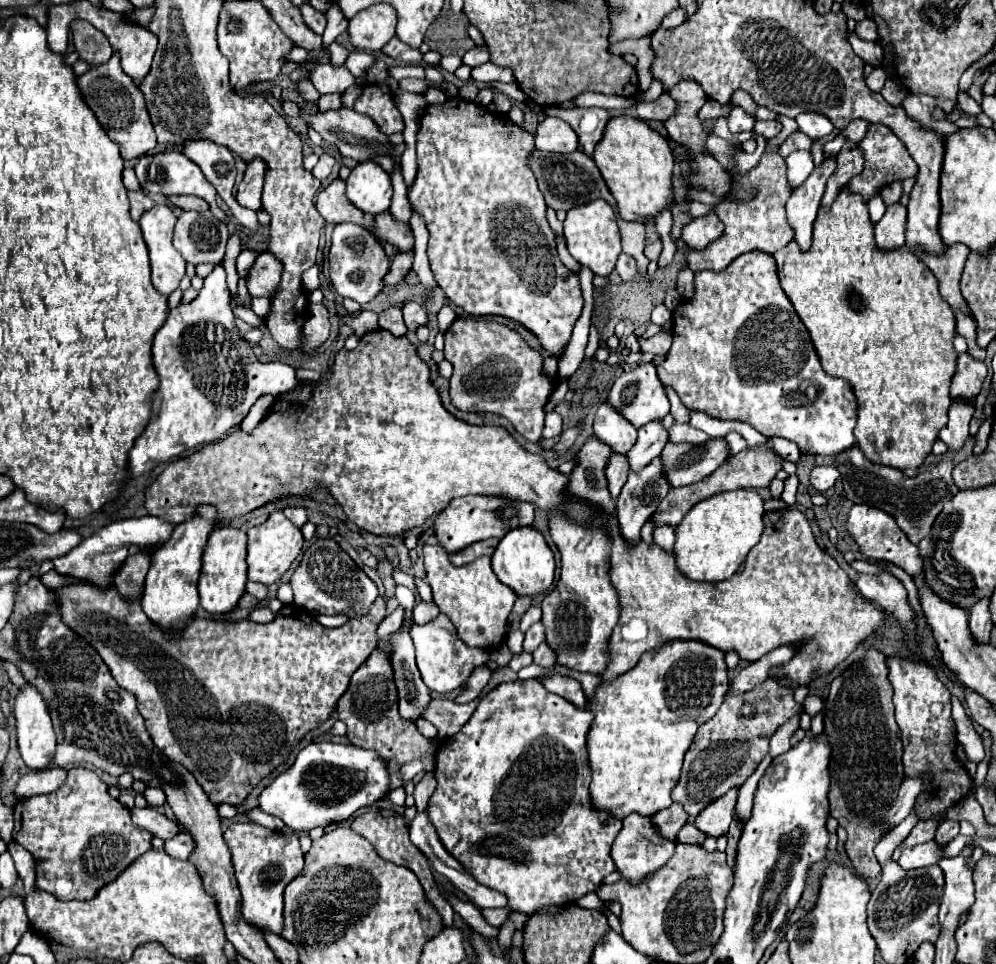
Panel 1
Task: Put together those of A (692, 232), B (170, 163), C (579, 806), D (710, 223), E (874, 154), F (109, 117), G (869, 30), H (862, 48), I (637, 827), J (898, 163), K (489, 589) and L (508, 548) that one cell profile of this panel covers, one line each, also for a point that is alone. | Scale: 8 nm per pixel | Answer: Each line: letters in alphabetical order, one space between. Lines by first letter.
A D
B
C
E J
F
G
H
I
K
L

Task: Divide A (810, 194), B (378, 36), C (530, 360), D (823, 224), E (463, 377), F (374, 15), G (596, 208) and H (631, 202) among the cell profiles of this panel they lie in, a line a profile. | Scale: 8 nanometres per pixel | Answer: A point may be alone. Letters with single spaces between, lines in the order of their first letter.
A
B F
C E
D
G
H

